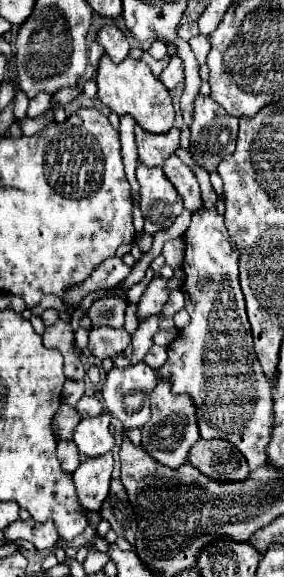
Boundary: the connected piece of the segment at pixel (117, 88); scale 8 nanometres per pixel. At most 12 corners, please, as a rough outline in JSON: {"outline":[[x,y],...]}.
{"outline":[[100,58],[98,98],[150,134],[166,134],[166,86],[134,58]]}

